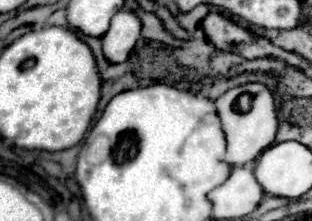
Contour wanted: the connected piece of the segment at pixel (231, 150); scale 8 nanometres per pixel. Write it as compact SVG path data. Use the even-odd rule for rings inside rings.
M248 83L248 85L240 85L240 87L226 91L216 101L216 109L218 109L218 117L222 121L222 129L224 129L226 143L228 143L226 155L224 155L224 161L228 165L248 165L266 147L270 147L274 143L278 119L276 119L274 99L262 83Z

